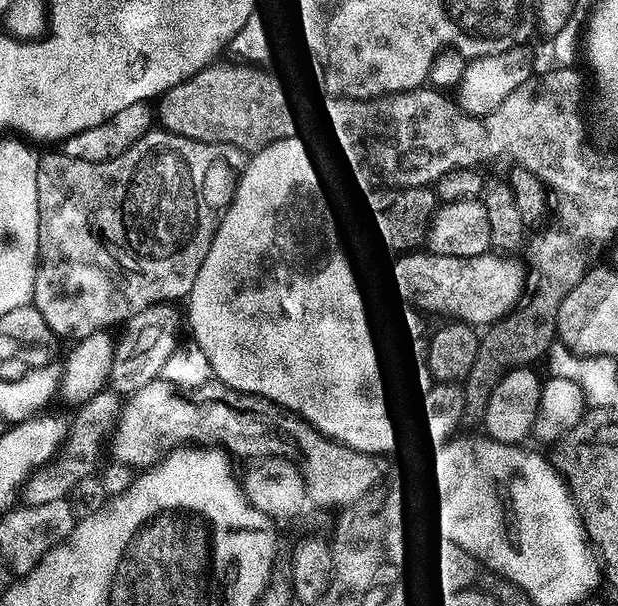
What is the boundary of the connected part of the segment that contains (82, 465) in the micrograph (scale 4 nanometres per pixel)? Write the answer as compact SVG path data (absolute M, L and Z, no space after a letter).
M100 394L89 398L78 409L79 412L67 424L67 435L63 437L58 451L47 461L46 464L36 468L21 485L22 503L29 506L45 506L45 502L57 502L67 500L71 491L86 476L96 471L99 458L99 446L108 437L119 415L121 400L115 394Z

